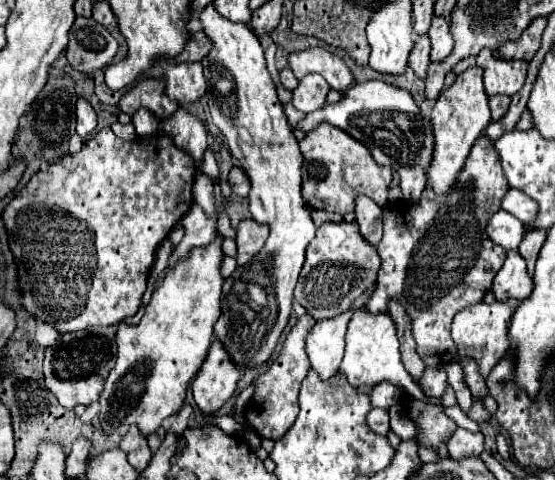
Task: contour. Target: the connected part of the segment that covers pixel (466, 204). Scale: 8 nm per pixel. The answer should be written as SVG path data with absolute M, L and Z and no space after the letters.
M481 134L449 194L435 194L427 186L417 204L395 202L383 206L383 238L377 244L381 268L377 288L365 304L369 314L383 314L391 300L401 302L411 318L421 360L431 368L457 362L465 372L467 386L479 399L489 396L485 378L479 374L479 364L475 360L461 358L451 338L451 318L459 310L483 300L505 262L507 252L487 238L485 228L487 218L501 208L507 190L509 186L503 178L493 142Z

